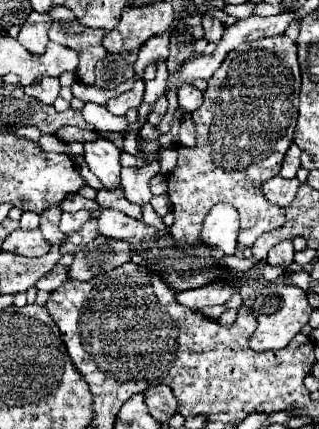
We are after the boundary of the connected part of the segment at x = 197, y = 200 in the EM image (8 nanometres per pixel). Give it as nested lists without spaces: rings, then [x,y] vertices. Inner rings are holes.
[[[273,36],[253,42],[249,52],[231,52],[221,68],[207,80],[205,100],[193,112],[197,146],[195,148],[179,148],[177,166],[167,174],[167,195],[171,203],[175,221],[171,226],[171,234],[177,240],[201,242],[201,226],[211,210],[211,206],[225,202],[237,208],[241,218],[239,230],[239,250],[251,248],[255,240],[271,230],[277,230],[285,222],[285,208],[275,206],[263,198],[259,186],[269,178],[277,176],[281,170],[283,156],[293,142],[293,128],[297,124],[297,108],[299,108],[299,88],[301,88],[301,72],[297,62],[297,44],[287,36]]]

